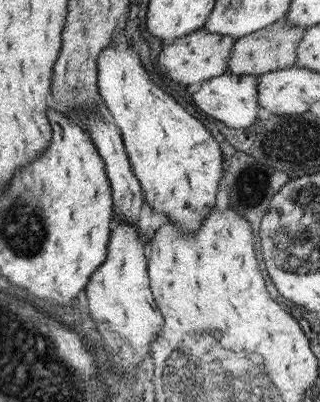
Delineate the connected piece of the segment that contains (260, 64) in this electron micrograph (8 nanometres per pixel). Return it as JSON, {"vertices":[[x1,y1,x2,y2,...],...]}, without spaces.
{"vertices":[[282,17,258,31,238,38,232,46,226,72,261,76,263,73,296,65,296,48,304,32,304,28,292,26]]}

